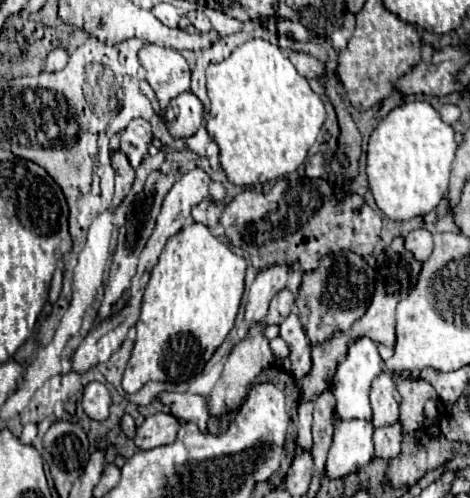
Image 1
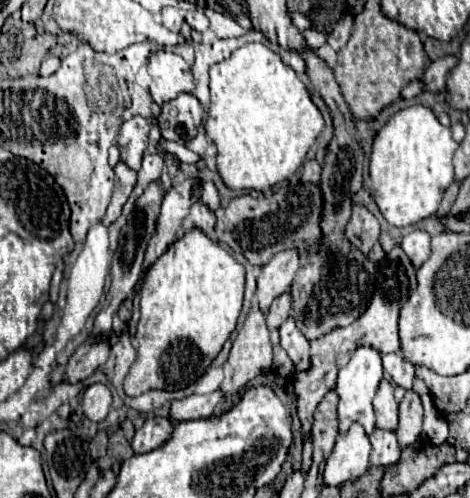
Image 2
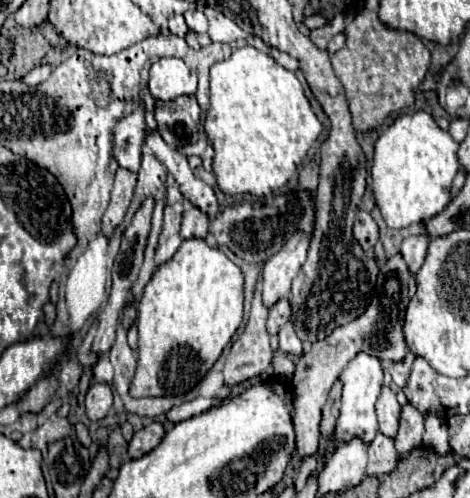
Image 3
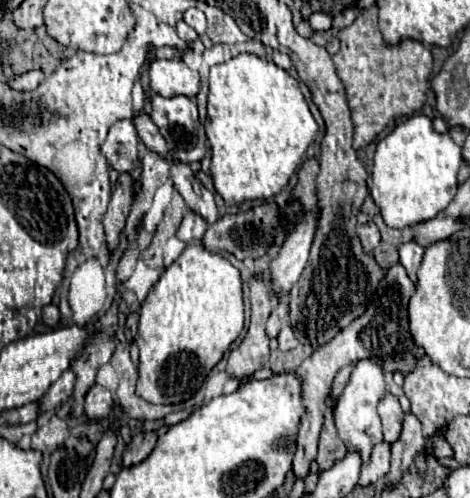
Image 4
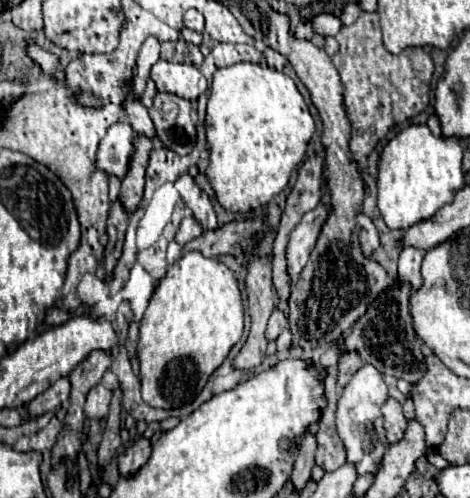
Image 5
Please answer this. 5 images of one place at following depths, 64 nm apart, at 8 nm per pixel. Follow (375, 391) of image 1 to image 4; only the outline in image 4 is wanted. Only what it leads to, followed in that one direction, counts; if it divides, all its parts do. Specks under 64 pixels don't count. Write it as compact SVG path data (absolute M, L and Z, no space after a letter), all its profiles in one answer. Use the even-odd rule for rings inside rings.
M386 394L378 404L378 414L382 418L382 432L386 442L396 442L400 438L400 428L404 422L404 412L400 408L400 402L396 396Z

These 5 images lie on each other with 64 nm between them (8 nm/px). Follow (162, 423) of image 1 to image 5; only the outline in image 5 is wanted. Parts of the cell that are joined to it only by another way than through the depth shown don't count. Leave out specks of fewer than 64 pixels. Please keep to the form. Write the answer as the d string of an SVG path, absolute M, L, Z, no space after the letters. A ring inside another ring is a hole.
M140 438L134 446L130 446L124 454L118 456L118 472L120 472L120 476L122 478L134 476L148 462L150 452L152 452L150 440Z

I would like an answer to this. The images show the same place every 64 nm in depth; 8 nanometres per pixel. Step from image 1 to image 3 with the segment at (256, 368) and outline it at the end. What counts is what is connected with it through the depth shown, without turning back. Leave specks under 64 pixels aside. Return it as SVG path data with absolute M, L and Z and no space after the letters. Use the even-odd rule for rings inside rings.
M254 290L248 324L240 334L238 342L232 344L232 350L224 364L224 378L228 386L258 376L270 366L272 348L268 340L270 336L266 332L266 318L268 318L268 308L264 308L260 290Z

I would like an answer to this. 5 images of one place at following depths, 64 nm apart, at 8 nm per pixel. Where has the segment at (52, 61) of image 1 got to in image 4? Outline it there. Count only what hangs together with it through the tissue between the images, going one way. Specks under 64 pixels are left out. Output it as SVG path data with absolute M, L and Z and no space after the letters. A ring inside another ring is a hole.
M42 70L29 71L21 76L15 77L8 82L8 85L17 91L32 91L45 80Z

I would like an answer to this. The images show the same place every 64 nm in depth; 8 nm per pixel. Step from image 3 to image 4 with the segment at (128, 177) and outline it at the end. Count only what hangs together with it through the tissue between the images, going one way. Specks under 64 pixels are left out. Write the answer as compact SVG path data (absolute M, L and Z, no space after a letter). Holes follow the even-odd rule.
M120 174L120 186L112 192L112 200L108 212L104 216L104 230L106 230L106 244L110 254L120 244L120 232L124 230L128 212L132 206L132 176Z

